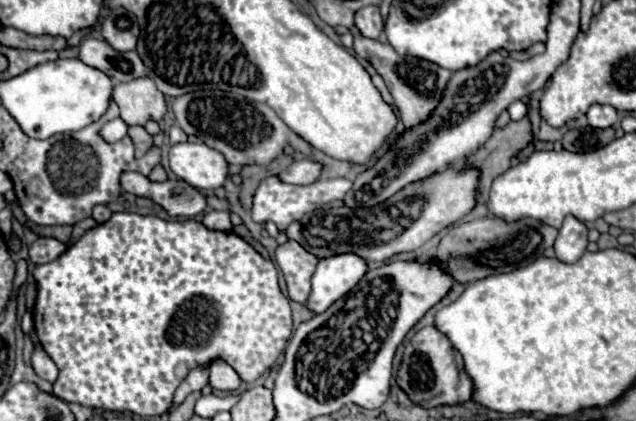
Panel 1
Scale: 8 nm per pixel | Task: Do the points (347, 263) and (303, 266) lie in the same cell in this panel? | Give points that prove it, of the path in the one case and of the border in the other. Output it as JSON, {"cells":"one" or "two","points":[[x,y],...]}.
{"cells":"two","points":[[305,305],[305,303],[308,301],[308,298],[310,298],[312,293],[312,276],[316,271],[319,259]]}

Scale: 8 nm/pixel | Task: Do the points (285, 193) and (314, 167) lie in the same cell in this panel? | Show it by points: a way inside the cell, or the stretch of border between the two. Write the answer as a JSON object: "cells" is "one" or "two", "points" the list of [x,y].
{"cells":"two","points":[[277,176],[282,182],[293,185],[313,184],[315,181],[318,180]]}

